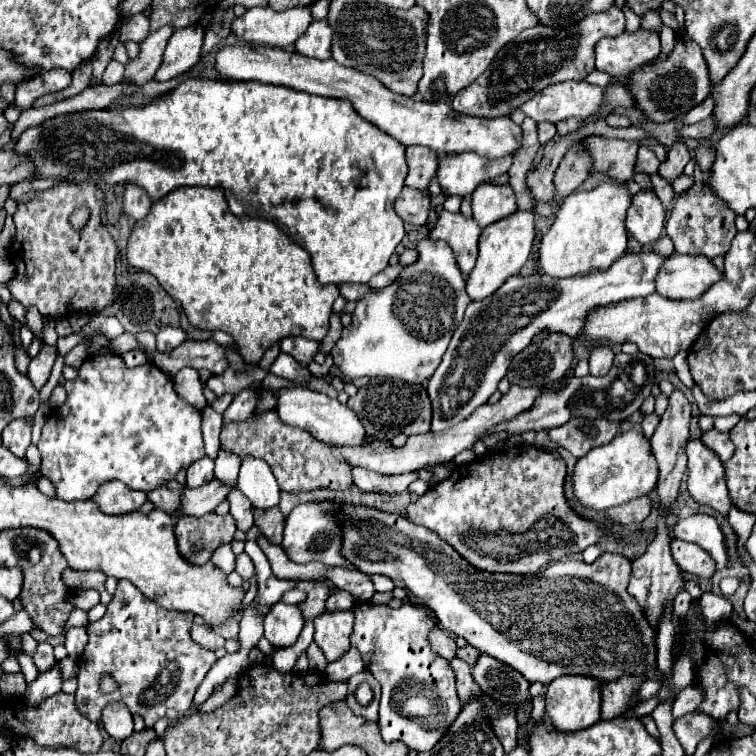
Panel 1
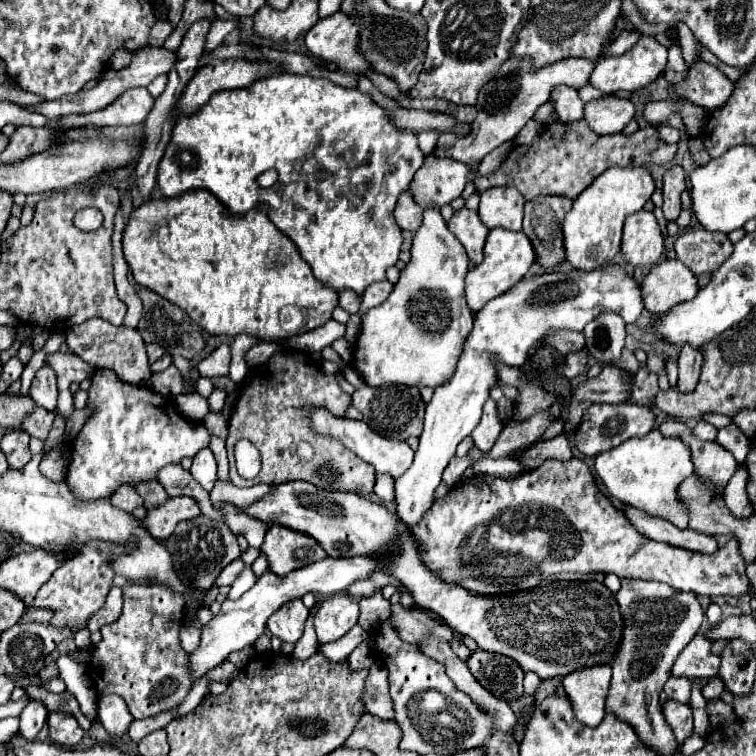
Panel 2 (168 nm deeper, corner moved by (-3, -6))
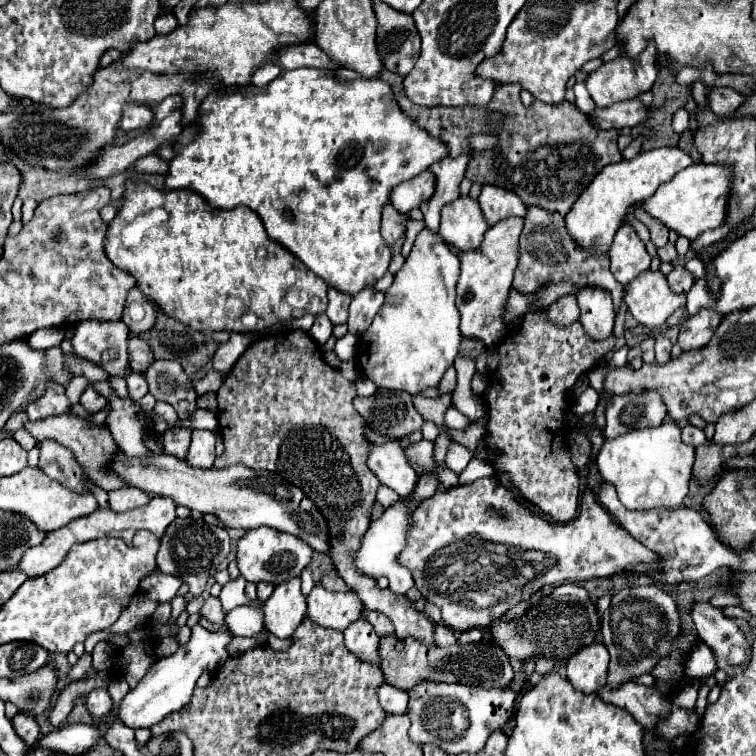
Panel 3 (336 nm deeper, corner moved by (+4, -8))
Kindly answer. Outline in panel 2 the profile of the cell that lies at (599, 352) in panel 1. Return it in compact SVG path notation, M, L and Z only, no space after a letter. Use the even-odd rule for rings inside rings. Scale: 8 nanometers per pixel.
M614 312L600 314L584 328L588 352L602 364L618 362L626 338L624 328L626 324L618 314Z

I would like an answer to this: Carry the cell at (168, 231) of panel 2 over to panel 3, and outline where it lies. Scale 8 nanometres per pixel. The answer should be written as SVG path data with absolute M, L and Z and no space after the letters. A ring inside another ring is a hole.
M127 178L125 180L125 196L123 198L147 198L149 206L147 212L161 206L169 212L169 228L163 232L155 232L149 236L149 242L141 242L135 246L123 246L121 230L139 214L145 214L143 206L137 204L123 204L117 216L109 222L105 234L105 254L107 258L121 270L127 270L135 276L137 288L161 306L161 310L181 320L183 324L191 326L199 332L261 332L277 322L287 322L299 318L303 314L321 314L327 308L327 290L329 286L305 268L301 260L297 260L289 250L281 244L269 240L261 218L247 206L237 206L233 210L219 210L207 204L193 190L157 190L141 180Z

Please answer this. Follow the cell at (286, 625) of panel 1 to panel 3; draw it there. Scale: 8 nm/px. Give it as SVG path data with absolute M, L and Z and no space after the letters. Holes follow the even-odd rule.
M285 580L275 586L271 598L263 604L265 628L279 638L291 638L307 616L307 600L301 592L301 580Z

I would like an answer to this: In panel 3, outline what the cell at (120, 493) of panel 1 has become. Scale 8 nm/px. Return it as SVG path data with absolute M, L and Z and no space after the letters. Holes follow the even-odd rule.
M125 486L125 488L109 492L109 504L111 504L111 510L115 512L127 512L131 508L145 506L149 500L151 496L147 492L137 490L135 486Z

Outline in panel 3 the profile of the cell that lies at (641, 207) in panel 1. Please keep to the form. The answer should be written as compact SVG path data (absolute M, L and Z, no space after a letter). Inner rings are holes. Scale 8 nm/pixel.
M625 224L623 228L617 230L609 254L611 254L611 272L621 284L629 284L641 272L649 270L651 264L651 256L645 250L645 244L631 228L631 224Z

